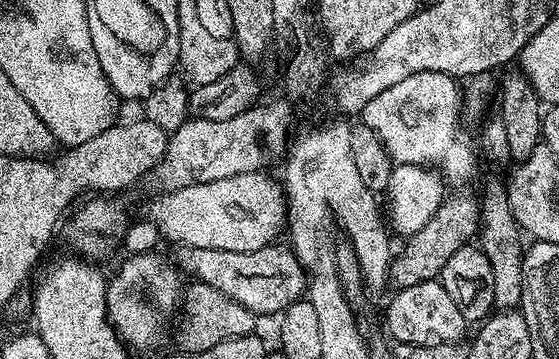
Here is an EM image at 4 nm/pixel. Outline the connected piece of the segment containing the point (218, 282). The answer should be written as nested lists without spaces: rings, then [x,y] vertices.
[[[275,242],[255,252],[204,250],[182,246],[177,249],[179,260],[177,263],[183,273],[191,272],[194,275],[191,277],[195,281],[220,290],[220,294],[252,310],[255,317],[274,315],[277,317],[308,288],[308,277],[302,264],[295,258],[289,247],[281,248],[280,244]]]

